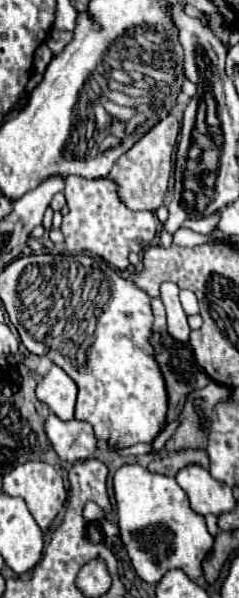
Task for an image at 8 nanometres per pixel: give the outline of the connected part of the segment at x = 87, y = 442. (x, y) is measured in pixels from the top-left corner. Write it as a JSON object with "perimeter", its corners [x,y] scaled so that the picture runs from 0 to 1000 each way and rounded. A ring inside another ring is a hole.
{"perimeter":[[[205,692],[188,706],[188,722],[247,766],[280,773],[356,769],[406,749],[406,732],[389,729],[389,719],[364,706],[331,702],[264,706],[230,692]]]}

